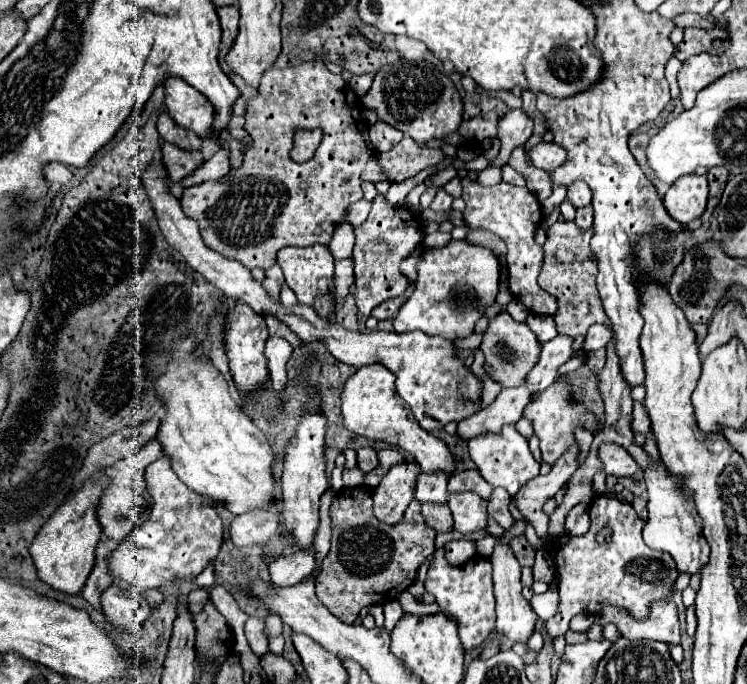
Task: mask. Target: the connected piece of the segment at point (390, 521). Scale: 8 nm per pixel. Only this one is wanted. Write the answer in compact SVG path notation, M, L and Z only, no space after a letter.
M404 461L394 465L372 491L374 513L386 525L396 525L410 501L414 499L414 485L420 473L420 465L414 461Z

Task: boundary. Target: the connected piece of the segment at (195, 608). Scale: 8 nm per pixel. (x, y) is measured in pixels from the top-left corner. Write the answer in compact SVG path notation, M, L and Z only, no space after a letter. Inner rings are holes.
M194 589L190 595L188 595L188 611L192 613L192 615L196 615L196 613L200 613L200 609L204 607L204 597L210 597L210 593L208 593L208 589Z

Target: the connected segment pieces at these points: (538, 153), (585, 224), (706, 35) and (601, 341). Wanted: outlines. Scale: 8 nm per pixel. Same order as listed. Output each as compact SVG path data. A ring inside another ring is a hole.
M538 143L536 147L530 149L530 161L534 163L534 167L540 167L544 171L554 171L556 167L560 167L564 163L564 149L560 149L560 145L556 143Z
M582 207L582 209L576 209L576 225L582 227L582 229L590 229L592 227L592 207Z
M684 29L684 39L682 43L676 47L676 57L680 61L686 61L690 55L696 55L696 53L702 53L702 51L710 51L712 49L712 43L714 41L726 41L726 35L724 31L720 29Z
M592 325L588 329L588 335L586 335L586 341L584 341L584 351L596 351L596 349L602 349L608 345L608 341L612 339L612 331L606 327L606 325Z

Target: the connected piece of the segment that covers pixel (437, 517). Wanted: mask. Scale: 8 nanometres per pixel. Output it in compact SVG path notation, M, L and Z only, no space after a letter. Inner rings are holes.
M422 503L422 513L424 513L426 523L436 533L452 531L452 513L450 513L448 505L424 505Z

